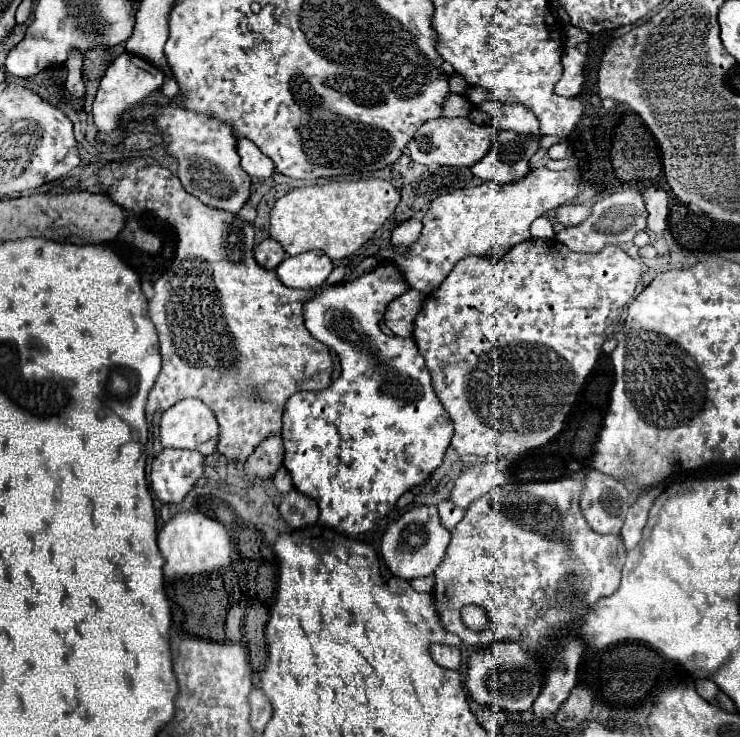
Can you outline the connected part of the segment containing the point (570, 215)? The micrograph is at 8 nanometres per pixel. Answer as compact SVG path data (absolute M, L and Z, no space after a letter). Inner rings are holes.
M561 205L557 209L555 219L559 223L563 223L565 227L573 227L573 225L579 225L583 219L587 219L589 213L591 213L591 209L585 205Z

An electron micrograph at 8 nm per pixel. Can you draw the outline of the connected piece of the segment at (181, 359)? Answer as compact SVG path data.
M135 157L135 159L119 159L119 161L111 161L107 165L103 165L99 169L99 185L101 191L107 193L111 197L113 203L121 205L127 211L133 213L151 213L157 219L169 223L175 233L177 233L177 251L175 251L175 261L171 263L171 269L155 283L155 299L153 303L149 303L149 311L153 309L153 323L157 327L157 335L159 335L159 345L161 345L161 357L163 357L163 369L149 393L149 403L147 403L147 413L153 415L155 411L167 411L169 407L173 407L177 401L185 399L185 397L195 397L201 399L203 403L207 403L213 413L217 415L219 421L219 447L217 451L221 455L225 455L229 461L245 461L255 447L271 437L281 433L281 415L283 415L283 407L287 403L287 399L297 393L297 391L317 391L317 389L325 389L331 383L331 371L333 371L333 363L331 363L331 355L325 343L317 341L305 327L305 319L303 319L303 305L309 297L313 297L317 293L317 289L313 291L301 291L301 289L283 289L283 285L279 285L279 279L275 277L273 271L267 271L263 267L257 265L257 261L253 259L253 225L247 223L245 219L241 219L235 213L229 211L221 211L221 209L213 209L207 207L205 203L201 203L197 197L191 197L189 193L185 193L185 189L181 187L179 179L175 177L175 173L171 173L169 169L163 169L155 159L151 157Z

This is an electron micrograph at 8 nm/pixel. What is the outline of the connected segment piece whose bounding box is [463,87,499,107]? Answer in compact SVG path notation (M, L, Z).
M469 87L469 89L463 93L463 97L469 99L471 105L475 105L475 107L479 107L483 101L497 101L497 103L499 103L499 99L495 99L491 91L481 89L481 87Z

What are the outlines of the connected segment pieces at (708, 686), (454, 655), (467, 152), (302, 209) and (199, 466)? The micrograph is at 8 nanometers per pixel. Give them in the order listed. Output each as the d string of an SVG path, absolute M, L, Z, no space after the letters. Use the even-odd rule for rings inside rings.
M697 679L697 681L695 681L695 689L697 689L697 693L699 693L703 699L707 699L709 703L713 703L713 701L715 701L715 695L719 693L719 687L715 687L713 681L707 681L707 679Z
M433 643L429 647L429 655L433 657L433 661L437 665L447 667L447 669L459 669L459 665L461 665L461 651L459 651L459 647L449 647L449 645Z
M439 117L435 121L427 121L419 127L419 133L409 141L407 149L413 157L413 161L423 163L423 165L475 165L487 149L491 149L491 143L497 135L497 127L493 125L475 125L467 117Z
M383 179L333 181L325 185L299 187L277 199L271 209L269 237L293 257L305 251L323 251L331 261L353 255L393 215L401 195Z
M163 449L151 463L151 493L167 505L179 505L187 493L193 491L195 483L199 477L203 477L203 467L205 467L205 457L197 451L185 451L185 449Z

